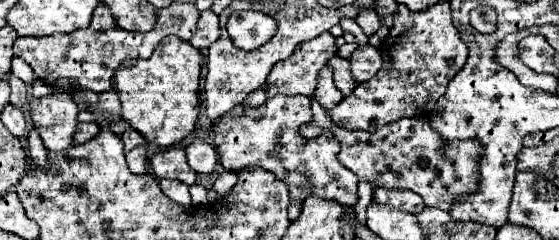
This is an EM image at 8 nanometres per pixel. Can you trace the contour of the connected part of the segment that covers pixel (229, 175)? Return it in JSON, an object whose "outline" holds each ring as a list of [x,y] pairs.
{"outline":[[[224,170],[222,174],[218,174],[218,178],[214,182],[214,190],[220,196],[224,196],[224,194],[228,194],[234,188],[236,182],[238,182],[238,172],[236,170]]]}

